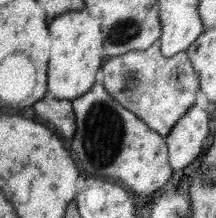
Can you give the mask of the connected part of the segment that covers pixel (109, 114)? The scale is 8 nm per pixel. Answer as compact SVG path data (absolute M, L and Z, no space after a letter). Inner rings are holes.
M99 75L85 94L70 100L70 103L75 123L71 150L85 172L91 176L117 178L118 184L141 196L155 192L169 180L171 168L164 137L147 127L135 113L115 102L105 92Z

